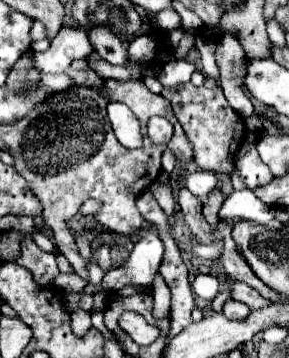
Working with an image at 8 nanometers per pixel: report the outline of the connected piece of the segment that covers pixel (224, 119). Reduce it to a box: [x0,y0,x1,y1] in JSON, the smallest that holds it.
[161,77,245,173]

